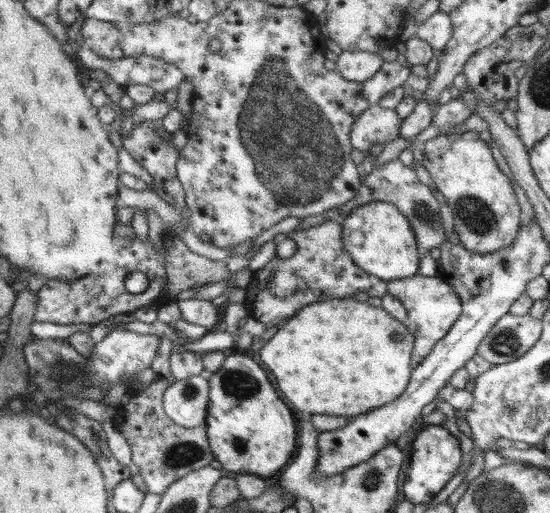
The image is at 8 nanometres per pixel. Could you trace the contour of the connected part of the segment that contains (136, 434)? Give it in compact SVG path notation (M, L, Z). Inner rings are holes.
M156 375L143 392L130 389L132 398L126 409L120 409L115 415L114 426L126 437L131 448L131 459L140 468L139 475L144 479L146 490L150 494L161 495L174 481L189 472L208 466L214 460L207 439L205 425L184 428L172 422L163 409L163 392L167 380Z

